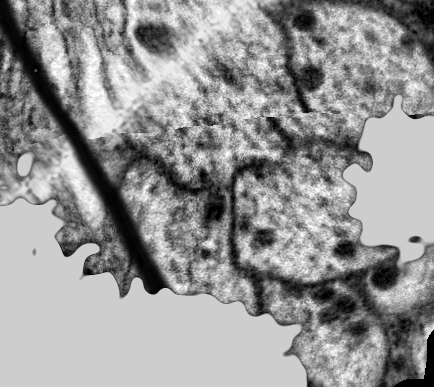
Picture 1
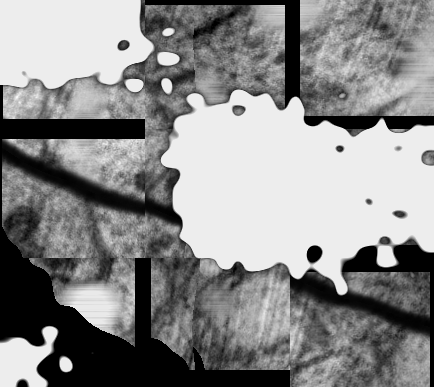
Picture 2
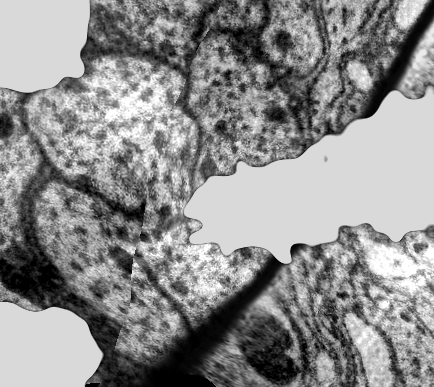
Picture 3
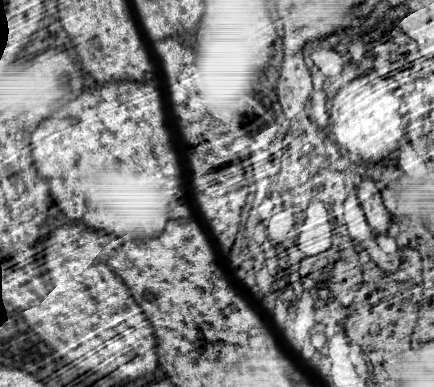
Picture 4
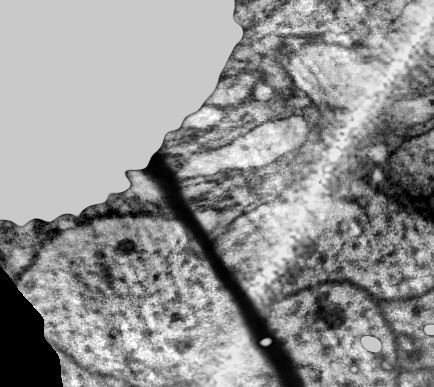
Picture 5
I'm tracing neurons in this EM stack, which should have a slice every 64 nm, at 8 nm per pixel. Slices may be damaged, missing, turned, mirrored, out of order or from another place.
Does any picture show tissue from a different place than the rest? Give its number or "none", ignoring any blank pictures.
none

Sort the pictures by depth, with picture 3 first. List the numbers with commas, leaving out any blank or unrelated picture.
3, 4, 1, 2, 5

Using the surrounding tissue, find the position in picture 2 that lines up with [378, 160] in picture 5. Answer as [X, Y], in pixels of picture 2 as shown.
[174, 271]

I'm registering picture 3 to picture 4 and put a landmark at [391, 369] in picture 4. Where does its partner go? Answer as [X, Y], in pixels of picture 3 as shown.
[408, 342]

